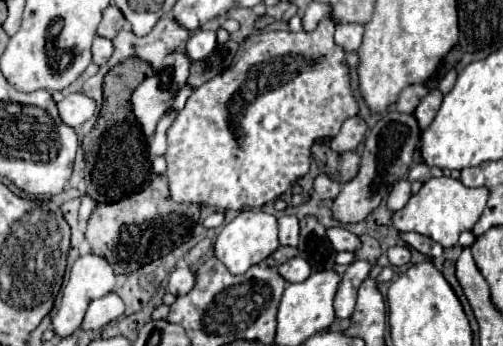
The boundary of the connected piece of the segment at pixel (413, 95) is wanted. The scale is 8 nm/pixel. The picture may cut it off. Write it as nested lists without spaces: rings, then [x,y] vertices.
[[[409,85],[409,87],[405,87],[401,93],[399,93],[399,99],[397,99],[397,103],[395,103],[395,107],[397,107],[397,111],[401,111],[401,113],[413,113],[415,111],[415,107],[419,105],[419,101],[421,101],[421,97],[425,97],[429,93],[429,89],[425,87],[425,85]]]

